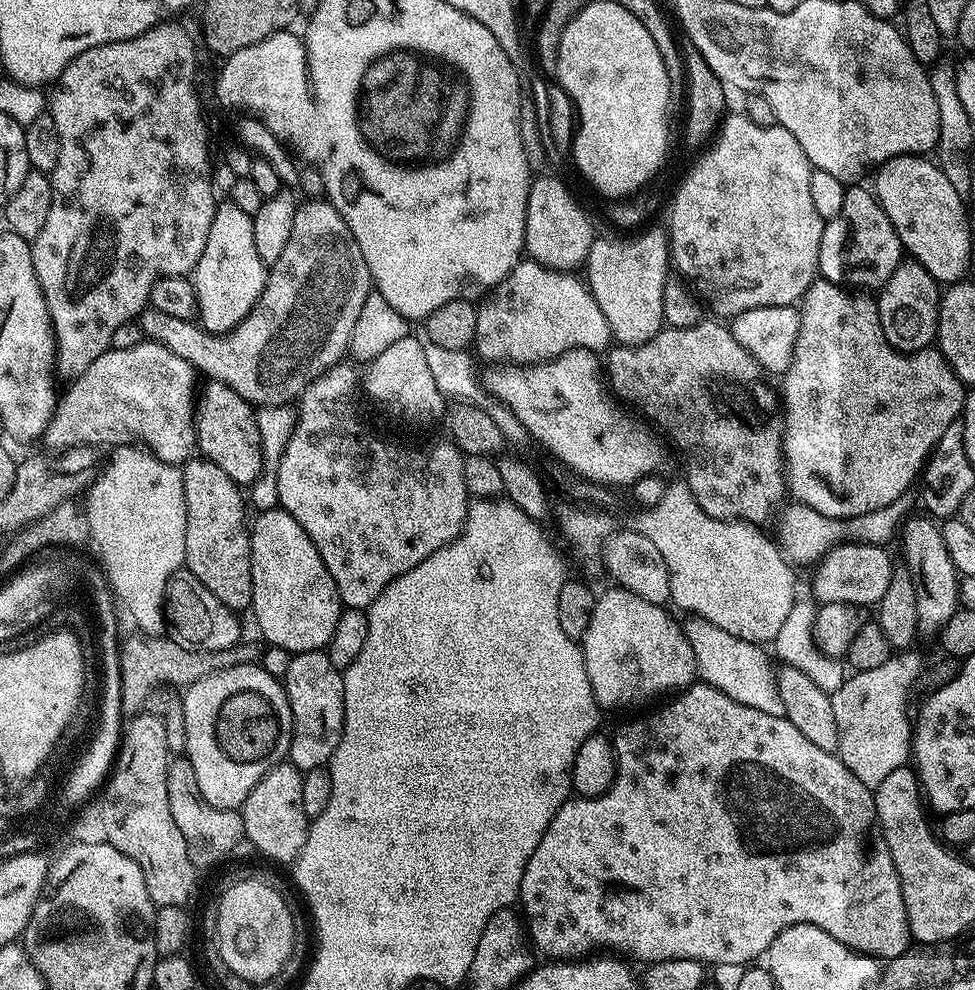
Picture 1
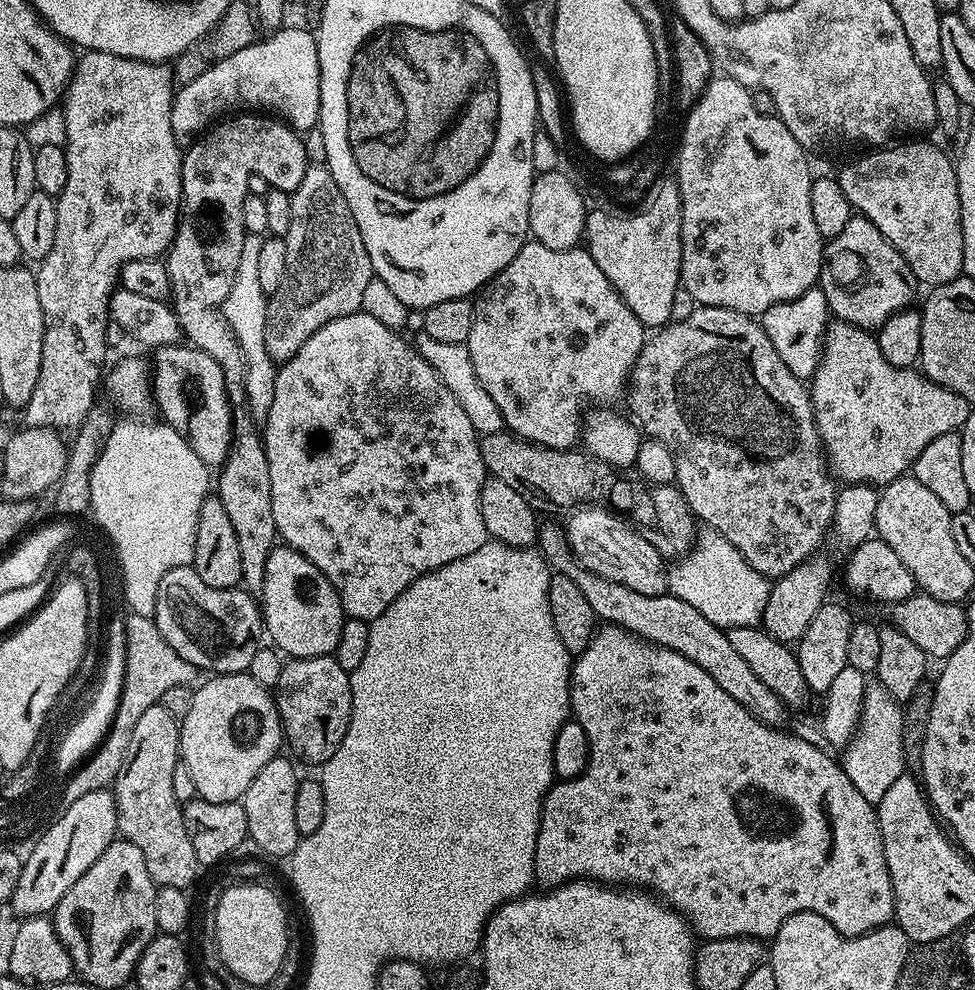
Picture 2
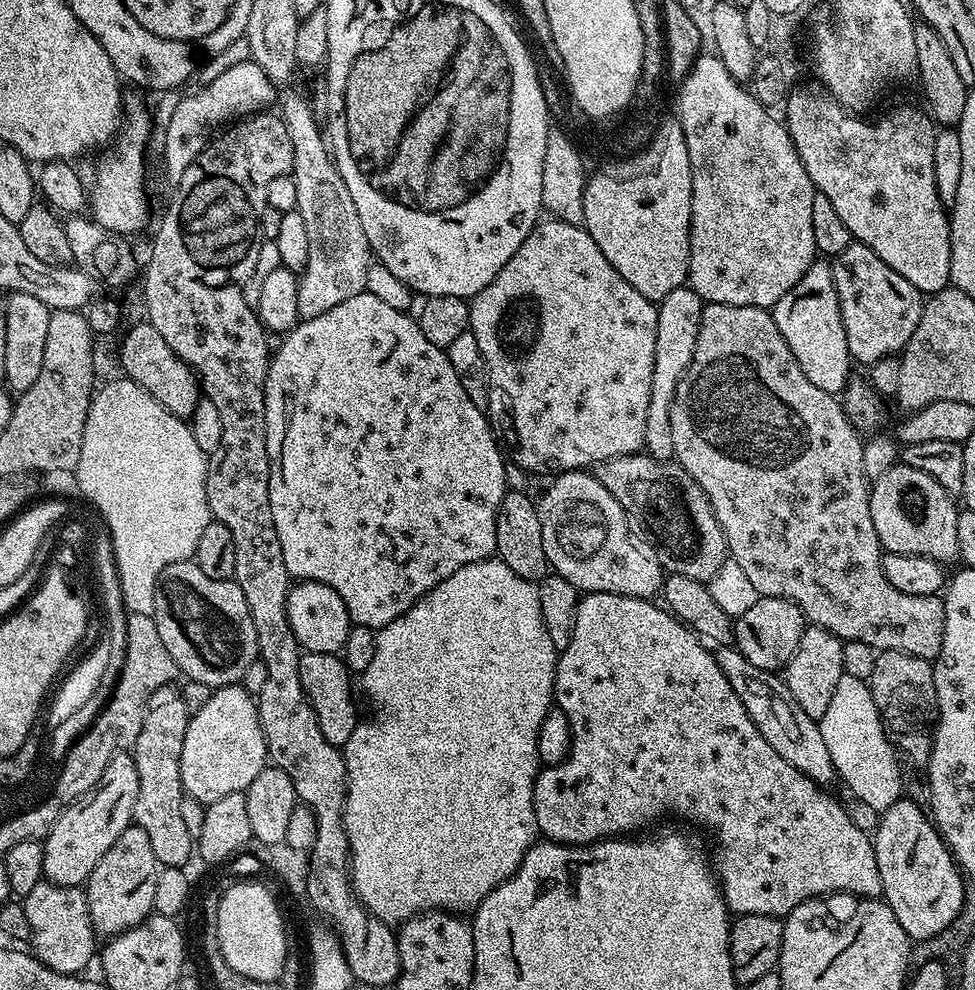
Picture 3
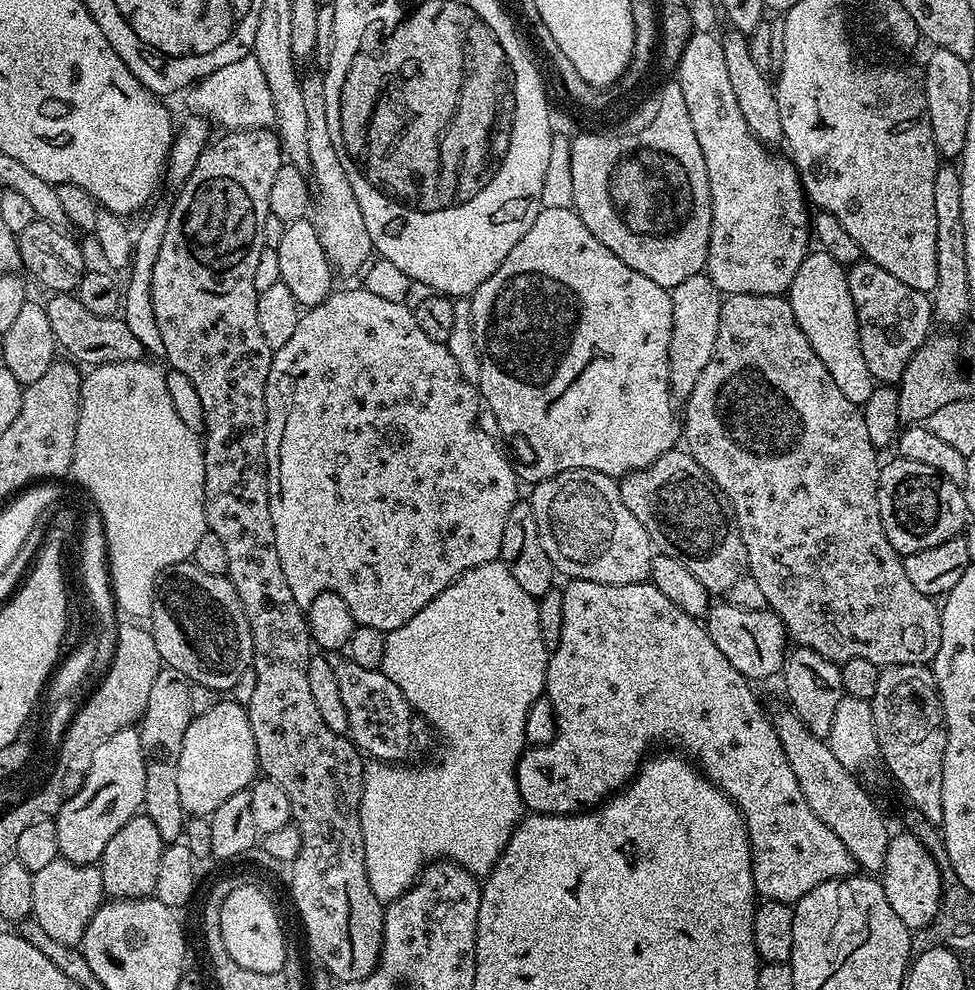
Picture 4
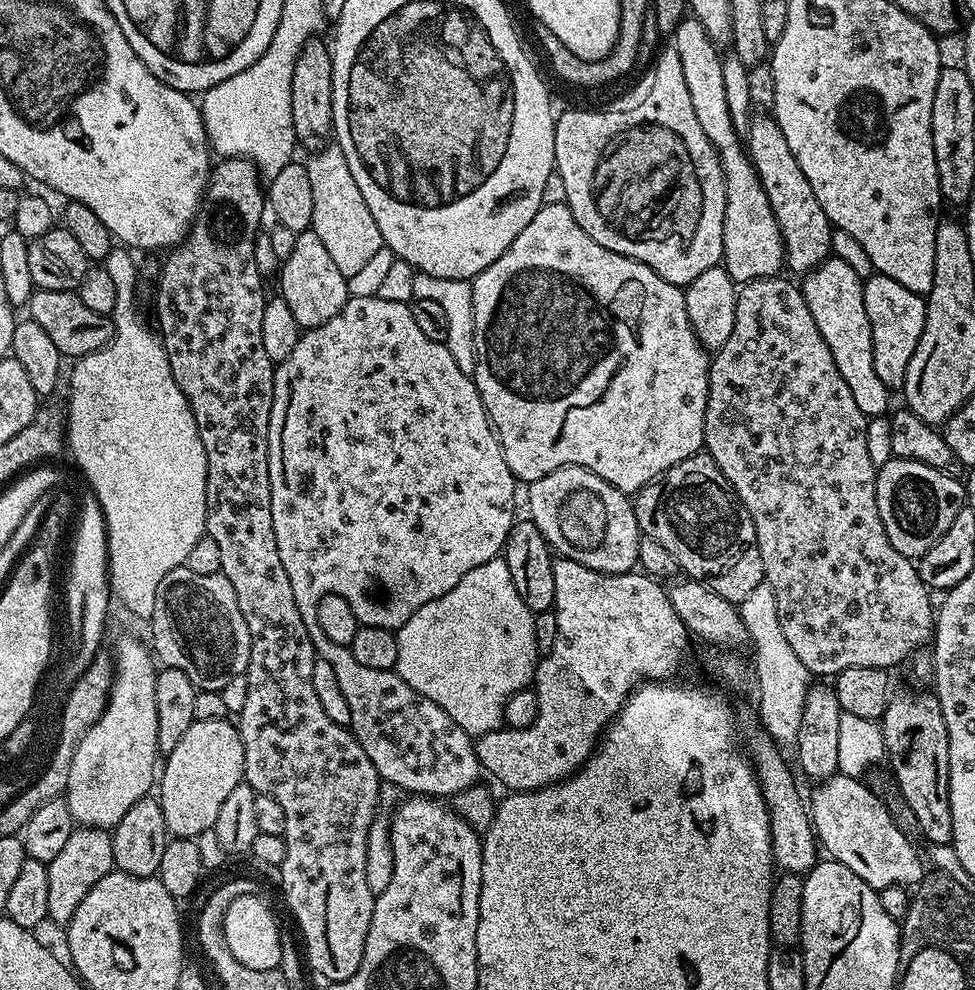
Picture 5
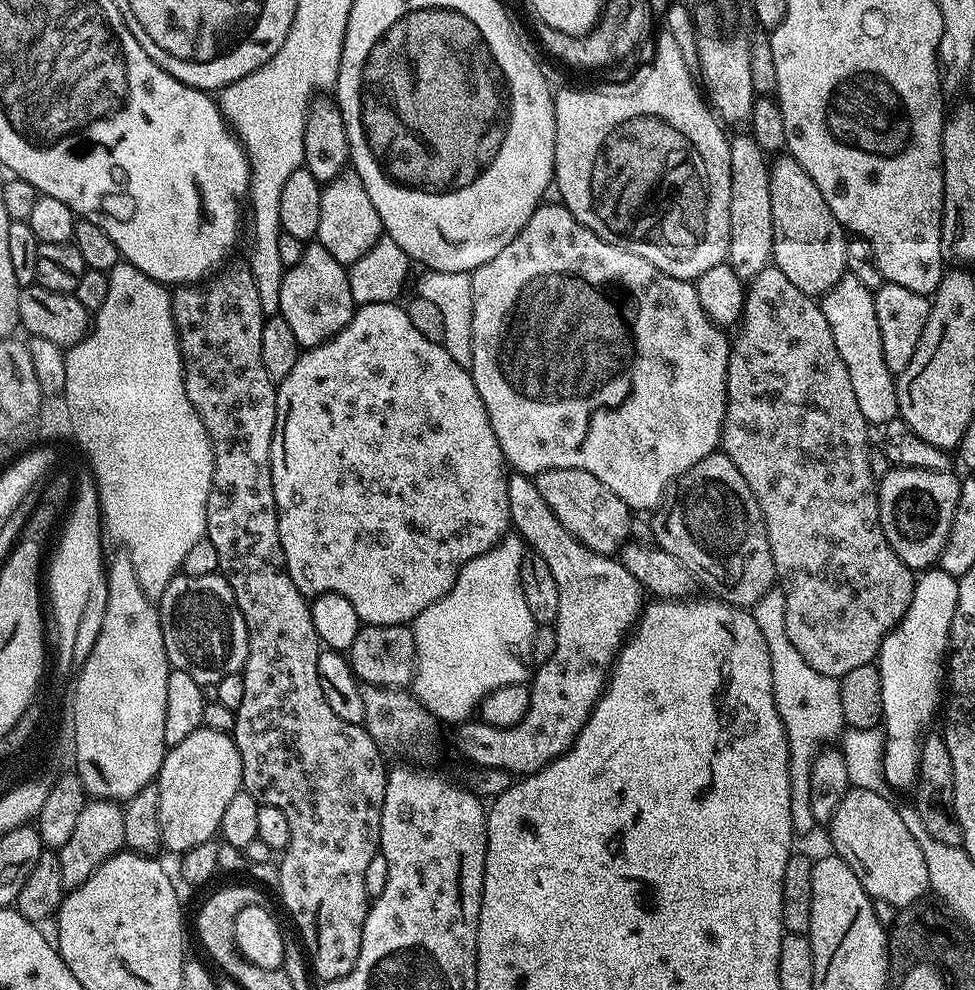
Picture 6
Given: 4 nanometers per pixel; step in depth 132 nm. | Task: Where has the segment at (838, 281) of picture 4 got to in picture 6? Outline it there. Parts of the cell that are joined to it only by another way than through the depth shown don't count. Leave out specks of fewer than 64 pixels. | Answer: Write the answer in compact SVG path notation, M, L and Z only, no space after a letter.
M845 274L830 291L824 293L819 306L822 314L826 314L826 322L830 322L830 334L834 334L834 346L838 346L842 362L846 362L846 370L850 374L850 386L854 386L854 399L862 409L862 418L866 418L872 426L883 426L886 422L897 419L900 407L896 397L896 382L882 354L882 334L878 330L878 314L874 314L872 291L862 286L858 278Z

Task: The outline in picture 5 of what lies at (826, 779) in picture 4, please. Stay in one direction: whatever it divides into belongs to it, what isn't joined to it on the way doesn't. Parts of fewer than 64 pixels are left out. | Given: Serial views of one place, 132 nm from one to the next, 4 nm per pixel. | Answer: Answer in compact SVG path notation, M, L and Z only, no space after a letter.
M839 774L831 776L828 780L821 780L815 785L816 788L812 792L812 800L810 796L810 819L812 821L813 829L818 837L821 847L826 848L825 852L831 859L842 862L844 866L850 867L850 870L854 871L858 877L862 878L864 882L870 885L871 888L875 888L876 891L880 891L883 888L893 887L909 887L918 884L924 873L924 866L915 850L912 846L913 841L906 835L902 834L902 830L898 830L898 826L894 822L894 818L890 818L890 814L886 810L886 806L876 797L874 793L868 789L867 783L863 779L855 776L841 776Z

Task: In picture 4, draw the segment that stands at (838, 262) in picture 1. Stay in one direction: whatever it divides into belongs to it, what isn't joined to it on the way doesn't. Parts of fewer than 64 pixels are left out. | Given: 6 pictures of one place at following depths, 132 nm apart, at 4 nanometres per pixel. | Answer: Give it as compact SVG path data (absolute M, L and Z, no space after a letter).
M867 258L851 265L847 273L850 298L854 298L858 318L862 358L866 358L866 366L870 366L873 381L884 386L895 385L902 378L910 358L914 358L933 331L934 317L929 293L914 290L906 286L906 282L898 282L894 274L882 270L882 266Z

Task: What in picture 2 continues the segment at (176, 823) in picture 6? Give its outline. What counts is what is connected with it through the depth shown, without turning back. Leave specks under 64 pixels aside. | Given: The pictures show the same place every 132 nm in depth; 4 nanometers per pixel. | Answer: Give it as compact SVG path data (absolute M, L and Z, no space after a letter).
M247 672L216 674L208 678L208 681L204 685L202 684L193 691L190 710L187 712L186 718L180 721L180 758L183 764L190 770L192 777L194 777L194 786L196 787L196 794L199 799L209 800L210 802L239 801L250 786L250 782L254 782L254 774L258 774L258 770L262 770L262 766L266 766L266 762L270 762L281 751L282 725L280 722L280 711L276 708L273 693L269 689L258 686L258 682L254 682L254 678L250 678Z

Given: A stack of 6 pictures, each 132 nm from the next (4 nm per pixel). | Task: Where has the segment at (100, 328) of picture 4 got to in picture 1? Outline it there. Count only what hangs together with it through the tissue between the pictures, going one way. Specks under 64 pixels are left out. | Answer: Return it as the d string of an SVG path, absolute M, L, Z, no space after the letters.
M209 381L205 385L194 404L197 449L205 459L225 471L236 484L247 486L263 473L261 436L258 434L255 409L224 383Z

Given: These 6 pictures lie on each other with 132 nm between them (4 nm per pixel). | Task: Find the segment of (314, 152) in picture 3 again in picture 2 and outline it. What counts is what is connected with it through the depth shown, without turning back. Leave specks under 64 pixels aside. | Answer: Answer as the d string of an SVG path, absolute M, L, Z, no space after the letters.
M309 166L291 197L290 230L283 237L286 242L286 278L282 278L282 286L278 286L269 299L264 331L267 359L273 362L291 359L306 340L328 322L361 311L366 284L374 277L358 222L354 222L354 214L350 214L350 206L346 206L346 198L342 198L342 190L338 190L338 182L334 182L328 167Z

